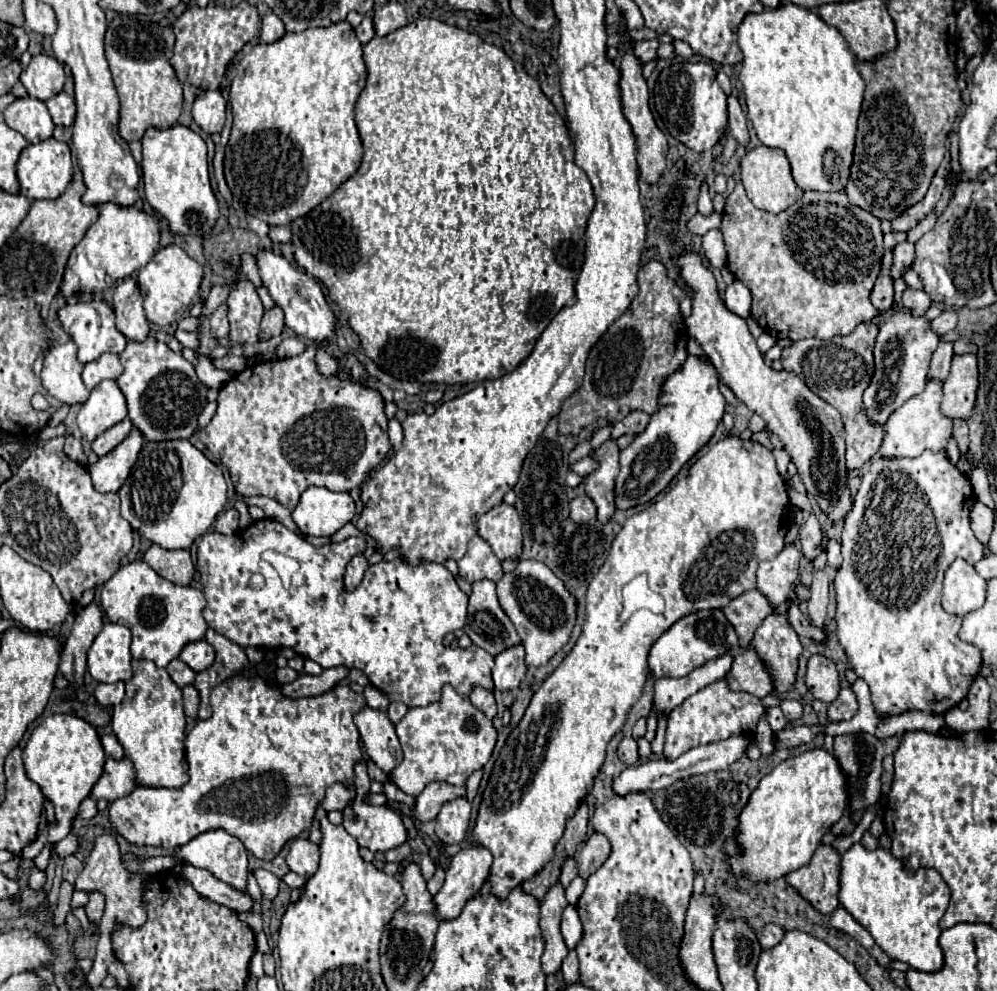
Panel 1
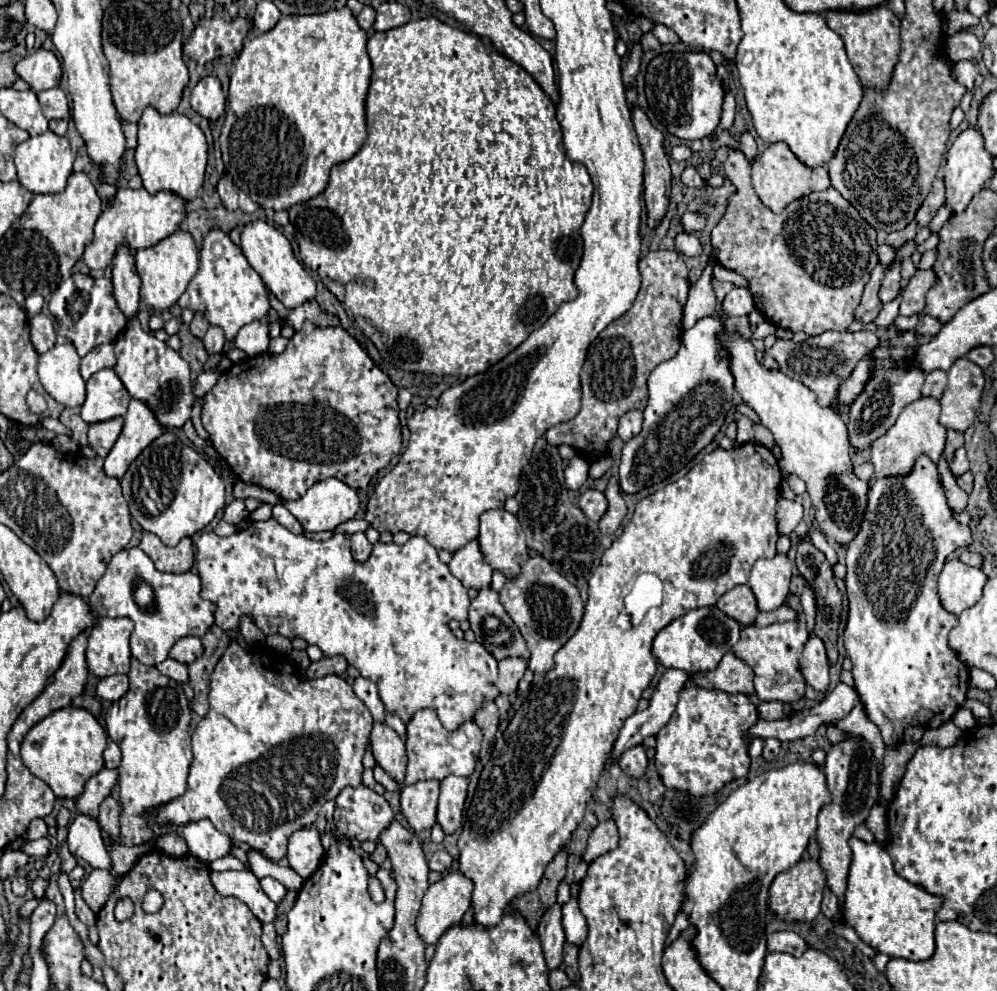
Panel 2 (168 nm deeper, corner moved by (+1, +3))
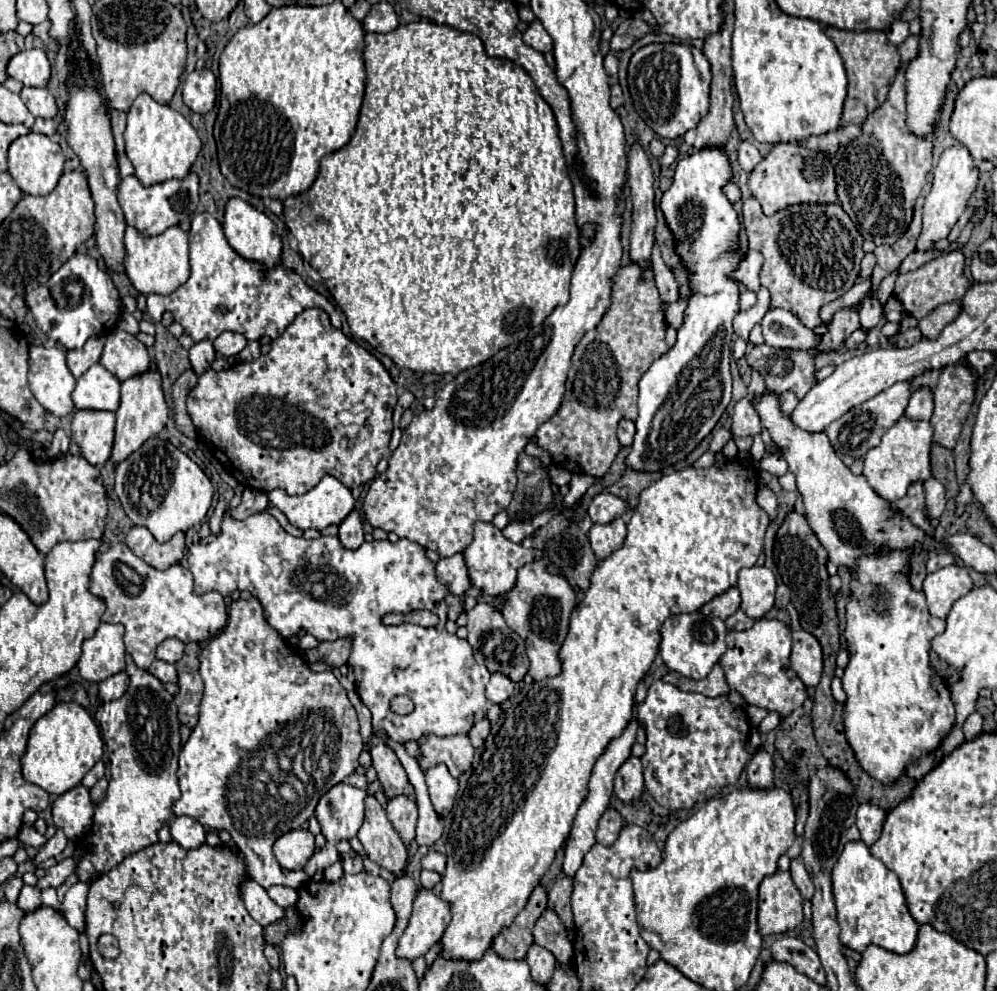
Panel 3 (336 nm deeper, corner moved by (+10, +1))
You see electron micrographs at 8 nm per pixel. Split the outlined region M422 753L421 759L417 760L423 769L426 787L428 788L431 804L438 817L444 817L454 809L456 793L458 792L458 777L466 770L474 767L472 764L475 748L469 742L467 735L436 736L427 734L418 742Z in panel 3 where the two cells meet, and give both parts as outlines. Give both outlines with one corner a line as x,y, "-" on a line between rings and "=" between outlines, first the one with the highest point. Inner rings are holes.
427,734
417,743
422,753
421,759
417,762
423,770
442,763
448,767
451,776
458,778
466,770
474,767
472,762
476,750
467,735
440,737
=
442,763
428,767
423,772
434,811
438,817
447,816
455,807
458,779
451,776
448,767

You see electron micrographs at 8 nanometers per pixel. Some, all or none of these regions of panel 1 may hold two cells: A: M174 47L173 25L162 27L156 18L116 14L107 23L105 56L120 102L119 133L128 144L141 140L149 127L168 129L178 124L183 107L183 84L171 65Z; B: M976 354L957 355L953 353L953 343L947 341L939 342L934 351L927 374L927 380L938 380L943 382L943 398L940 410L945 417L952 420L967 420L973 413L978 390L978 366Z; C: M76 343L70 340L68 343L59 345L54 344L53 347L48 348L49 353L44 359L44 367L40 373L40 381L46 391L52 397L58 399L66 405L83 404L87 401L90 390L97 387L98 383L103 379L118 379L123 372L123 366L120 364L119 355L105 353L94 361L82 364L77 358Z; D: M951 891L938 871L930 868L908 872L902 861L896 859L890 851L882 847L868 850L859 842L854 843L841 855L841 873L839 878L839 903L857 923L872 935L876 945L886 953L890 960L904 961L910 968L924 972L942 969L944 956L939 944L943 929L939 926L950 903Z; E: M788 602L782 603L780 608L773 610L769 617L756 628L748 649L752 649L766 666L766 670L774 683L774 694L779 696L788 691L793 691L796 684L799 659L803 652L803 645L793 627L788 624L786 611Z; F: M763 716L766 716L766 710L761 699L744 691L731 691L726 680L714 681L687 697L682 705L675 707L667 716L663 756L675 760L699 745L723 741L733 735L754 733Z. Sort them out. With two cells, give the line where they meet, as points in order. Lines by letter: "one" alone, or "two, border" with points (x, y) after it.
A: one
B: two, border (955, 354), (951, 357), (949, 373), (944, 382)
C: two, border (84, 364), (80, 375), (83, 384), (89, 390)
D: one
E: one
F: one

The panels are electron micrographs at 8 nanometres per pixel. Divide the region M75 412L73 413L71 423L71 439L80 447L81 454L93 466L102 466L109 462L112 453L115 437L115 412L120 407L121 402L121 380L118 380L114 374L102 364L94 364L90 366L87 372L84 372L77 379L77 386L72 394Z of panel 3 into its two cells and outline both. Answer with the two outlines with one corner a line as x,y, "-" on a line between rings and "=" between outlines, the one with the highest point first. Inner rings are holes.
94,364
77,379
72,401
78,410
116,412
121,402
121,380
111,374
104,365
=
75,409
70,436
90,464
108,463
114,445
115,412

